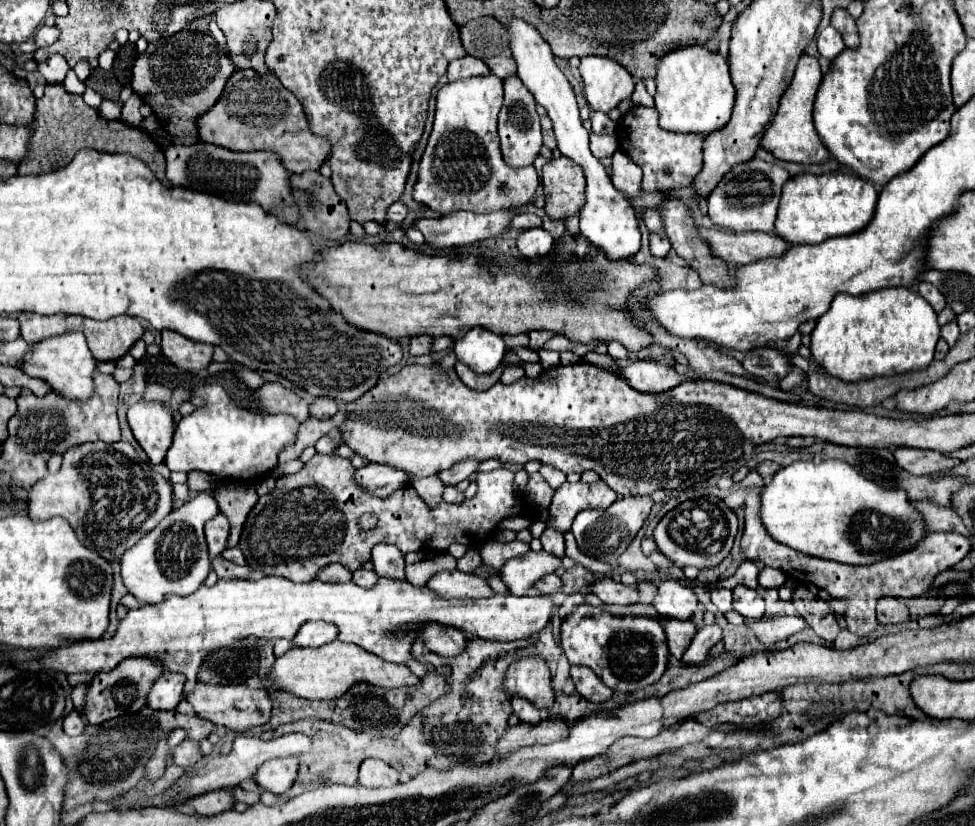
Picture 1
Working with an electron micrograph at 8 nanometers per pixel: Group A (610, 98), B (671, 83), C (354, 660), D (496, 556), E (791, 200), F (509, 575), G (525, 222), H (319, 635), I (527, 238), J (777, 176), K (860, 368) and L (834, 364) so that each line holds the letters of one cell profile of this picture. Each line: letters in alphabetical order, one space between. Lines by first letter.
A
B
C
D
E
F
G
H
I
J
K L

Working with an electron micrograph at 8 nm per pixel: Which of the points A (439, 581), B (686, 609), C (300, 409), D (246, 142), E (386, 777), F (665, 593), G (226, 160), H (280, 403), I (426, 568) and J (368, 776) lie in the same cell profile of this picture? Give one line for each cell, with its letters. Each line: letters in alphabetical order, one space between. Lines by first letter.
A
B F
C H
D
E J
G
I

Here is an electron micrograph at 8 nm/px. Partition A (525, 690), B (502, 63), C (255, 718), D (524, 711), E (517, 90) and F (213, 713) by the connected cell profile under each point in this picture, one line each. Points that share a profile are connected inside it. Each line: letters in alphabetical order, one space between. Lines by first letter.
A
B
C F
D
E

